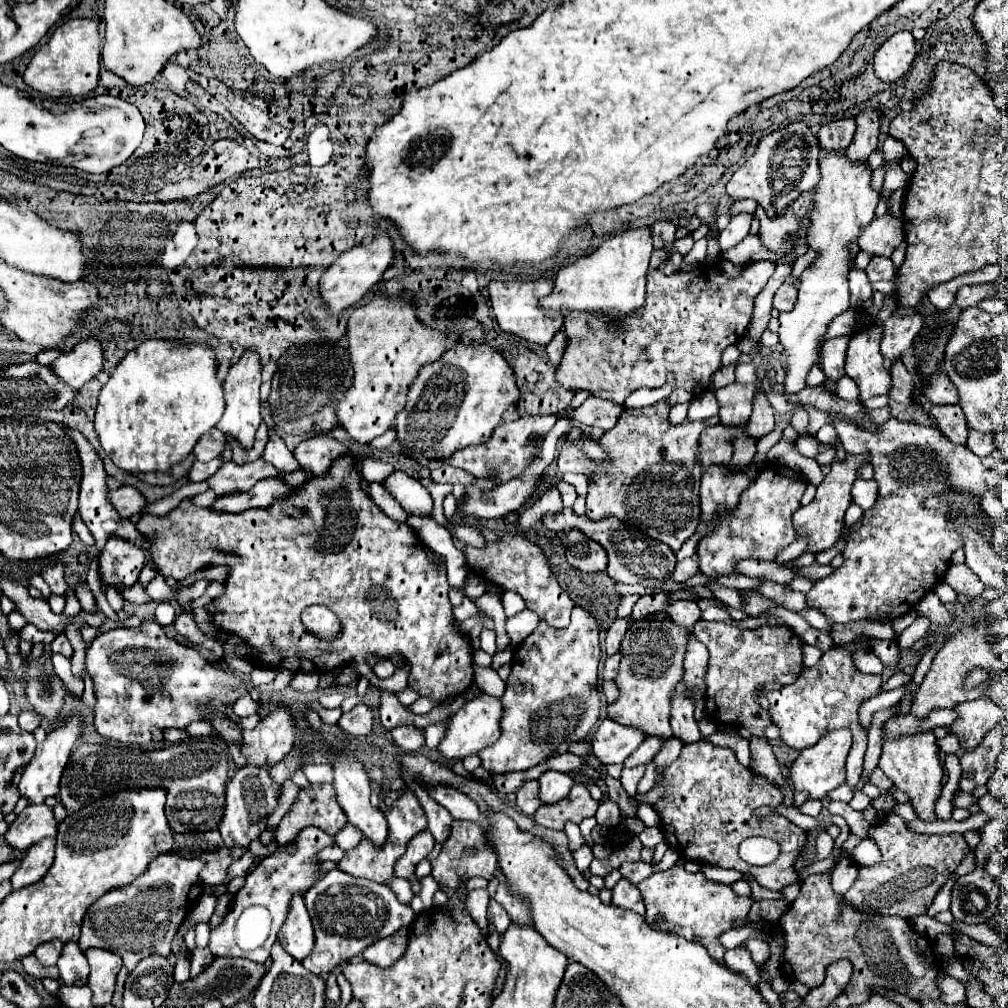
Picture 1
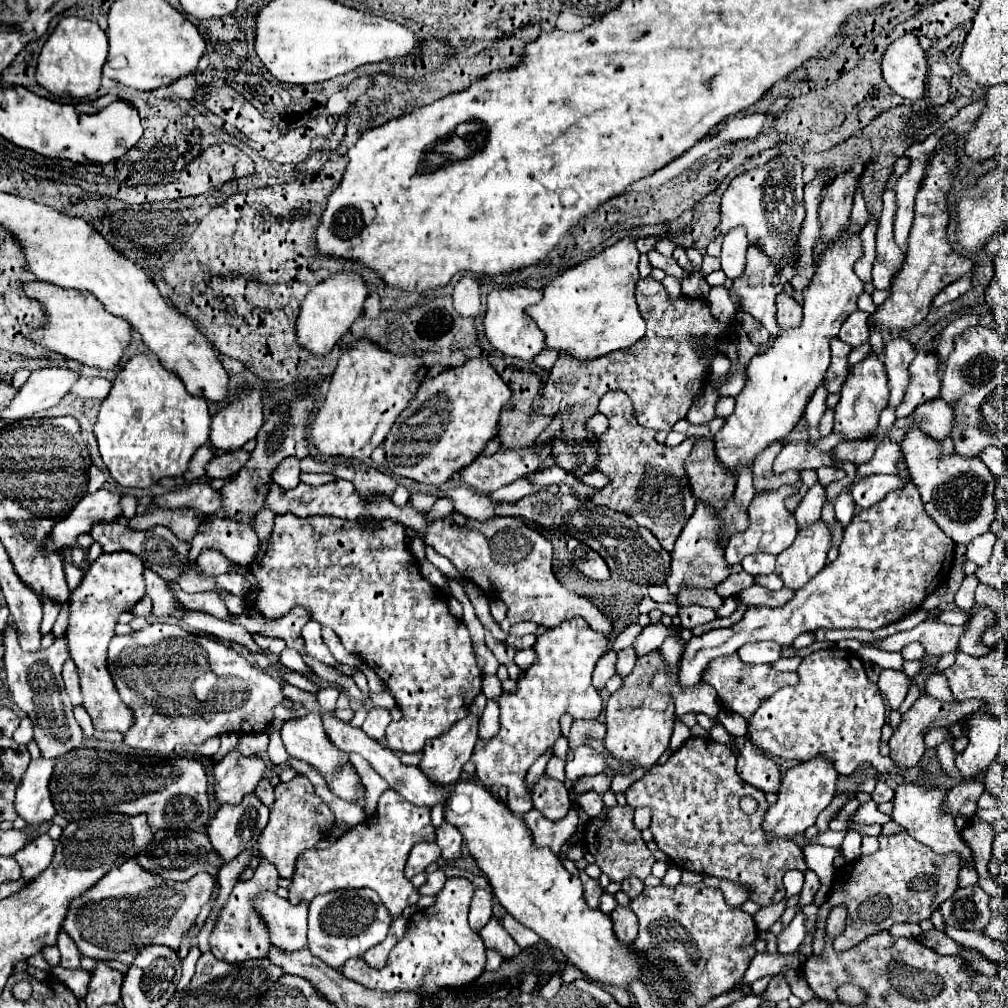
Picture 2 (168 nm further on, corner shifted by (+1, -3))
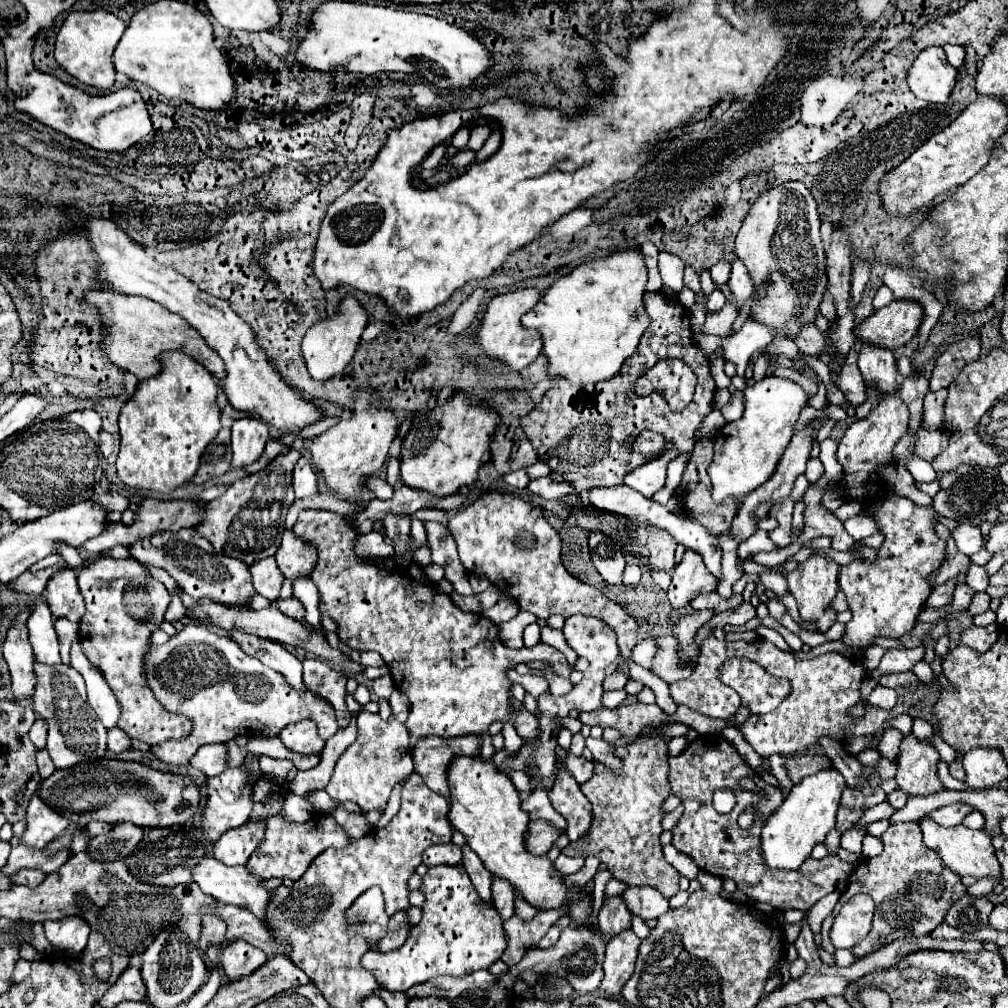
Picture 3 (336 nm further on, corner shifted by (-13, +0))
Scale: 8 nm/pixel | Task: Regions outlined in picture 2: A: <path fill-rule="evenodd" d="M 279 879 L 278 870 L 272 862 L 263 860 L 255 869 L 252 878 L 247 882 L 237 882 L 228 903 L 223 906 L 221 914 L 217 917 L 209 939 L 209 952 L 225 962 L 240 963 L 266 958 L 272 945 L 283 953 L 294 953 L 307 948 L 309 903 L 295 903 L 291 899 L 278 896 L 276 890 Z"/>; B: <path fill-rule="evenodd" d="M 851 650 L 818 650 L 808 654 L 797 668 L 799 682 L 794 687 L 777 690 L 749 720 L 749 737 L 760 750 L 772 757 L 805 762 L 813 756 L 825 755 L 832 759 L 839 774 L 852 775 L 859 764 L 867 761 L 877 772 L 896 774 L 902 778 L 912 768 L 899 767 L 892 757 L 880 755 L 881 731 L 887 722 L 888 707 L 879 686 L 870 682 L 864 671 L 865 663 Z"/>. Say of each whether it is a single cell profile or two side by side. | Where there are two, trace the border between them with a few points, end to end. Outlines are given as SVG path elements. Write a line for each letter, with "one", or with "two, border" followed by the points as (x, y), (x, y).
A: two, border (275, 893), (261, 893), (253, 903), (266, 921), (273, 944)
B: one

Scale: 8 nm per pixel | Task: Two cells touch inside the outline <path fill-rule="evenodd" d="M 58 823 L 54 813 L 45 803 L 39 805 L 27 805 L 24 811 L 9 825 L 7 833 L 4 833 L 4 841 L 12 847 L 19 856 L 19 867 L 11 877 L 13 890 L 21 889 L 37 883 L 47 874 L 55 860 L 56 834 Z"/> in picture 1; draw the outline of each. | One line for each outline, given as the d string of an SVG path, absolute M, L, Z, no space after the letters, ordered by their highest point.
M45 803L27 805L9 825L4 841L19 856L45 837L56 838L57 828L54 813Z
M45 837L19 855L19 867L11 877L13 890L37 883L55 860L56 838Z

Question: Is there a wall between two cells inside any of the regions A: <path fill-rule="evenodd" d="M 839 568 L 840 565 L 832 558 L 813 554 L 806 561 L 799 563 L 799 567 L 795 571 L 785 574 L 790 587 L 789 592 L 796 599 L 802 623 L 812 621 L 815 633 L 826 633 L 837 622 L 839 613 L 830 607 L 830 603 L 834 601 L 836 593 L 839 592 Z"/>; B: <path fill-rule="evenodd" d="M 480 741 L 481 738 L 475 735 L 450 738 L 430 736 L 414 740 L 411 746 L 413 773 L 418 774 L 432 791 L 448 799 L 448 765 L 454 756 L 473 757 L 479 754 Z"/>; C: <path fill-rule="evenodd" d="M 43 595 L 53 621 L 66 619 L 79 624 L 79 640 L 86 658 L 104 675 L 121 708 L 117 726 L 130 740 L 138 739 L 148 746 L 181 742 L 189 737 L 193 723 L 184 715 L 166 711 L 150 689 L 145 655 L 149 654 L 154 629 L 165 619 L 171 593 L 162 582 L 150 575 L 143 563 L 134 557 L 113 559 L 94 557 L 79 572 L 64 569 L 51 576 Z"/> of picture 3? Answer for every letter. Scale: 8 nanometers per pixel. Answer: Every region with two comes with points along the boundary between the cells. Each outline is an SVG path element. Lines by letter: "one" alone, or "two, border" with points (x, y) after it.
A: one
B: one
C: two, border (77, 572), (76, 582), (85, 606), (85, 612), (80, 619), (80, 623)

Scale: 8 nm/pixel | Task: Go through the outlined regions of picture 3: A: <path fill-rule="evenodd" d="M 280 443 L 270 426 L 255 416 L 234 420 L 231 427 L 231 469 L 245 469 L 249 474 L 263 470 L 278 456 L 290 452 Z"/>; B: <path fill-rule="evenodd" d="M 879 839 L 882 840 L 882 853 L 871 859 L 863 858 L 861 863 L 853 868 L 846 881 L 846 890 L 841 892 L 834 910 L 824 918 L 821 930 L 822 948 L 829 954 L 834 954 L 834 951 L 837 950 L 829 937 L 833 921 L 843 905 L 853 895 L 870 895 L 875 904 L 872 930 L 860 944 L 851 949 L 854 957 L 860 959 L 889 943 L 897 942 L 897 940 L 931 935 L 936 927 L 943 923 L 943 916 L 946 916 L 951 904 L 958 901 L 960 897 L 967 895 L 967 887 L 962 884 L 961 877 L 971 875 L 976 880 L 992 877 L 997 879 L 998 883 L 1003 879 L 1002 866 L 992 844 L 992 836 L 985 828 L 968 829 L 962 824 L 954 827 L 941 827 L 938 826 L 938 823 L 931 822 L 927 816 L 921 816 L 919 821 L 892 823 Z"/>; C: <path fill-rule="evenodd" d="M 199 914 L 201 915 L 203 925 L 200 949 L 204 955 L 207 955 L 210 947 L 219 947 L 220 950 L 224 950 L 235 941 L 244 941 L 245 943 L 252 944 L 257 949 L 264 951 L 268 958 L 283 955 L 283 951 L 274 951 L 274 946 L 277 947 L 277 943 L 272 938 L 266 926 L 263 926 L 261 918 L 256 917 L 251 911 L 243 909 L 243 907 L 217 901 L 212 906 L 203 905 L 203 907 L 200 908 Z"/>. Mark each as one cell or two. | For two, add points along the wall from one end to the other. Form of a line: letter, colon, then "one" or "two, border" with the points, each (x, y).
A: two, border (272, 435), (267, 440), (260, 457), (244, 468)
B: two, border (919, 821), (922, 841), (938, 856), (945, 867), (960, 877)
C: two, border (201, 916), (211, 913), (216, 915), (225, 924), (226, 930), (219, 946)

